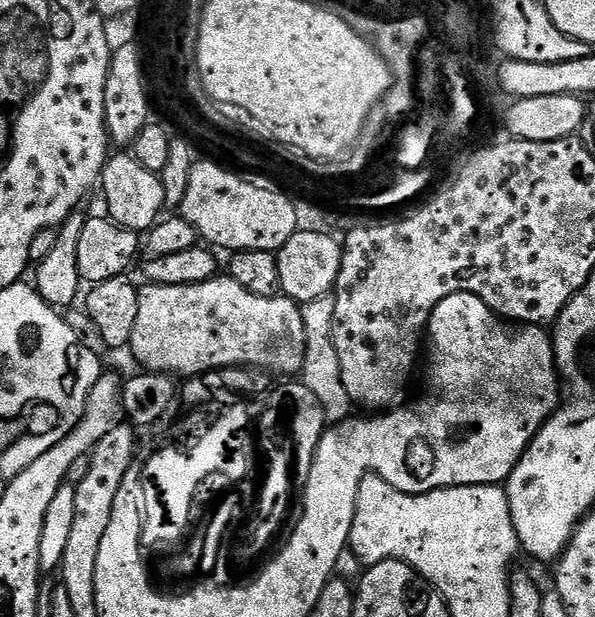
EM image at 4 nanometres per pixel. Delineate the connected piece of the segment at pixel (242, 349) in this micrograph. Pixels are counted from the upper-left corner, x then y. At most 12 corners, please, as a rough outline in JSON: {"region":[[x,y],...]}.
{"region":[[231,277],[141,286],[145,372],[303,369],[301,304]]}

